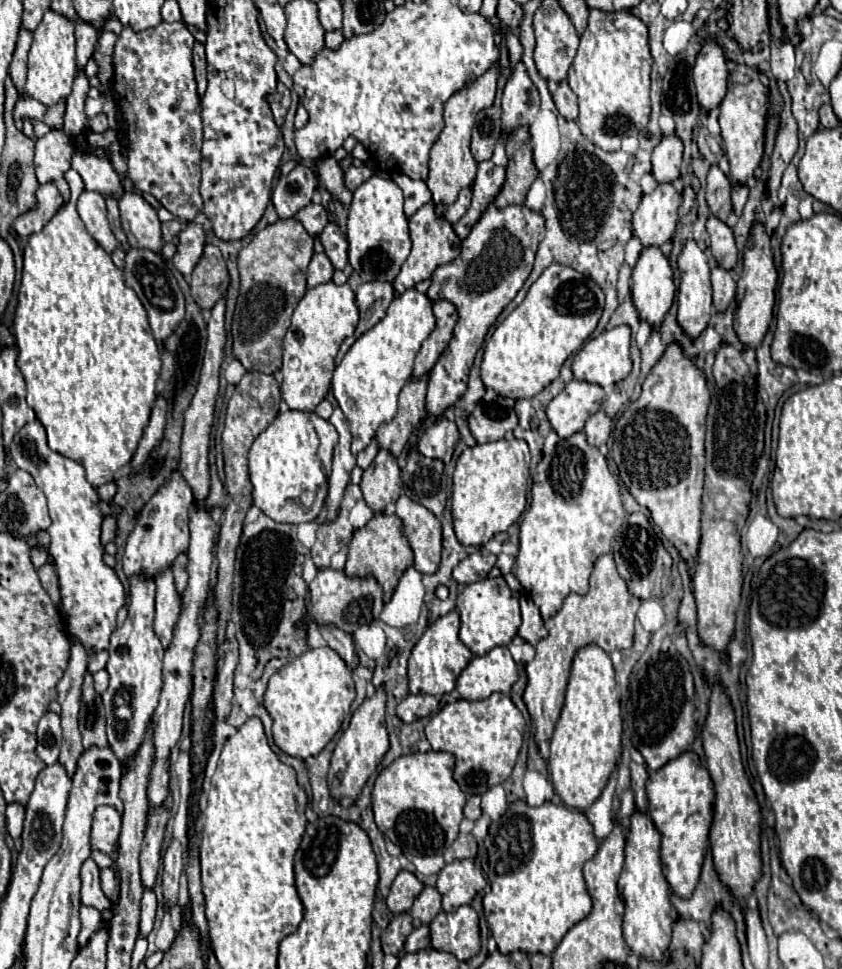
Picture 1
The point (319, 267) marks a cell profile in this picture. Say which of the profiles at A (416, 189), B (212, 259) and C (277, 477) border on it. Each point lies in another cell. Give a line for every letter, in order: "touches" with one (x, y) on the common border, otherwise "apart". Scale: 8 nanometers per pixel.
A: apart
B: apart
C: apart

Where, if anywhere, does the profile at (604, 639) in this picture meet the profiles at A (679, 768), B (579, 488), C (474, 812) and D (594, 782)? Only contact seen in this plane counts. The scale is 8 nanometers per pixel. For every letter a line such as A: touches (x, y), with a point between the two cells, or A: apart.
A: apart
B: touches (577, 592)
C: apart
D: touches (568, 679)

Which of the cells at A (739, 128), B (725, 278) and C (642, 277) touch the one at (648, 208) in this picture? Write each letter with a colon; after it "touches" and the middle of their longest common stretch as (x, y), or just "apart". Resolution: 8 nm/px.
A: apart
B: apart
C: touches (652, 244)

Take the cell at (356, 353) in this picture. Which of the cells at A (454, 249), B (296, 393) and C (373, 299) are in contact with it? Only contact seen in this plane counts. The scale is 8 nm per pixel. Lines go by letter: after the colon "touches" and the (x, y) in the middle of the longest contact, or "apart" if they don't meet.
A: touches (405, 290)
B: touches (331, 379)
C: touches (366, 331)

